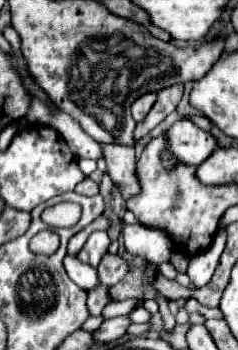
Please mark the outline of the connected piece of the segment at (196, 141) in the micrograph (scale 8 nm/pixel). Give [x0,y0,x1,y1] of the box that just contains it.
[163,120,217,170]

